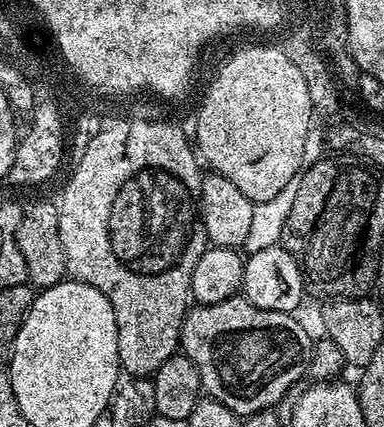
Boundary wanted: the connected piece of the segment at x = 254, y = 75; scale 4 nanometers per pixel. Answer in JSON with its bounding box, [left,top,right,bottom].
[193,45,312,204]

